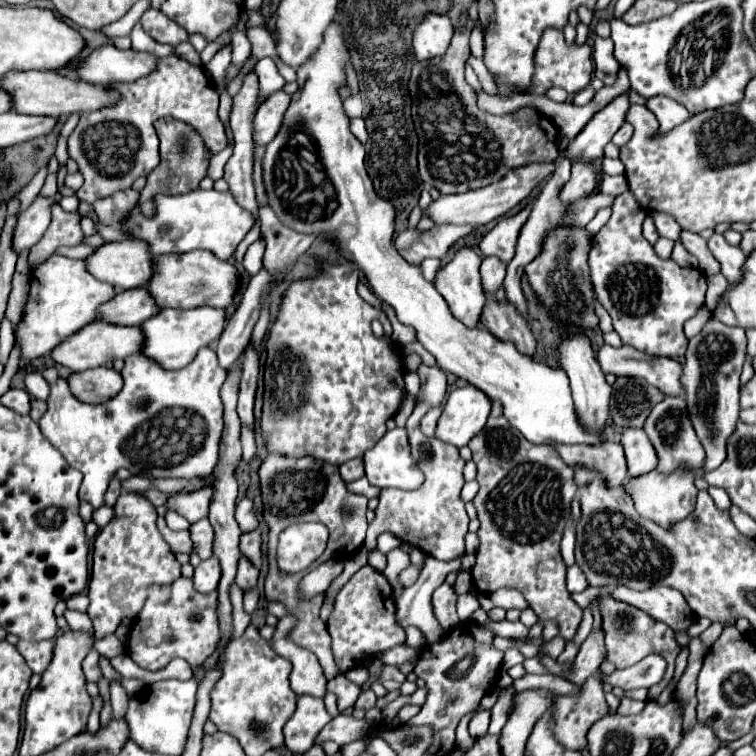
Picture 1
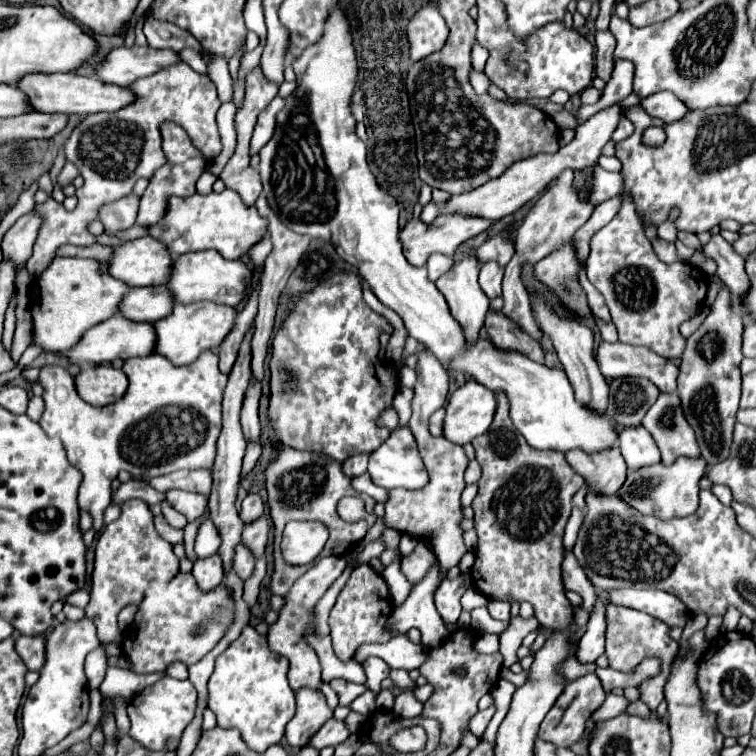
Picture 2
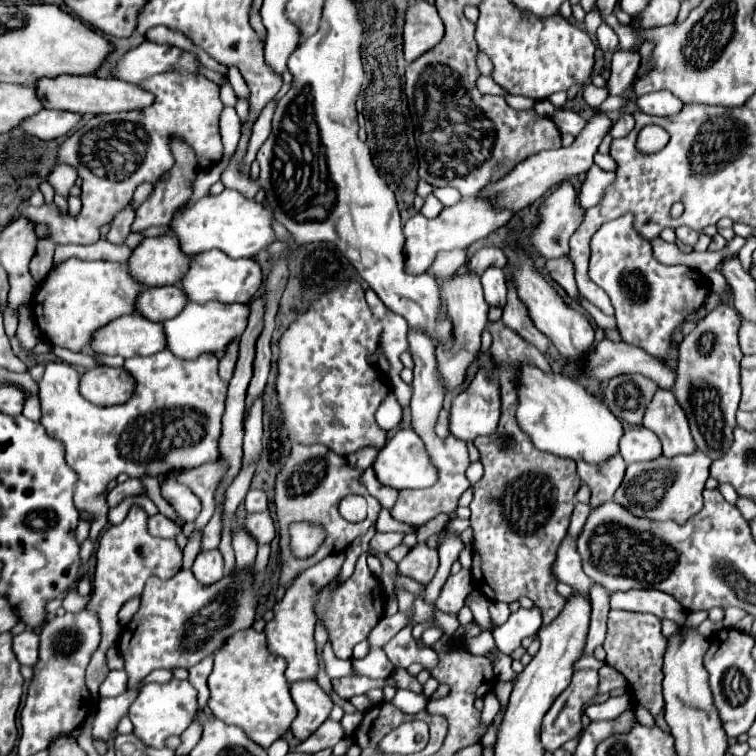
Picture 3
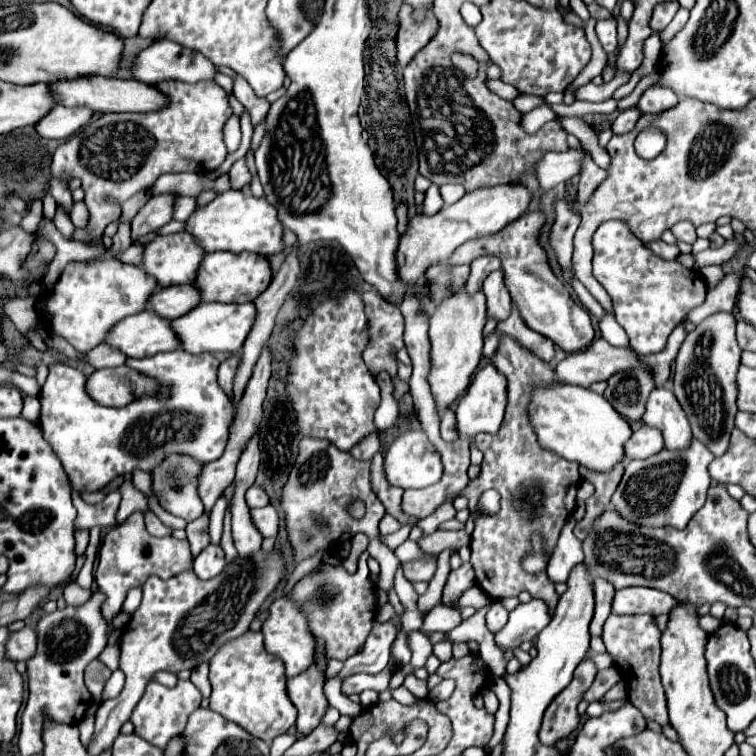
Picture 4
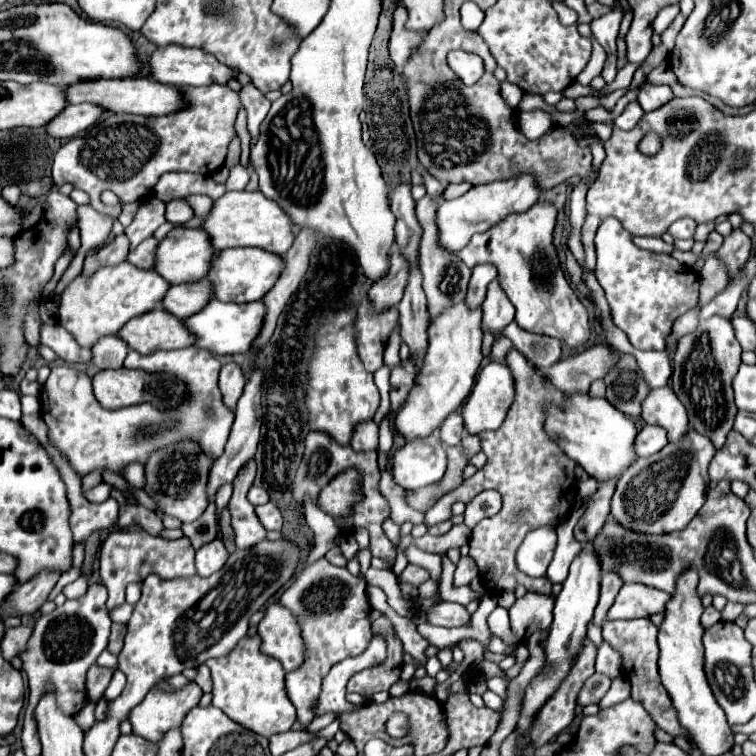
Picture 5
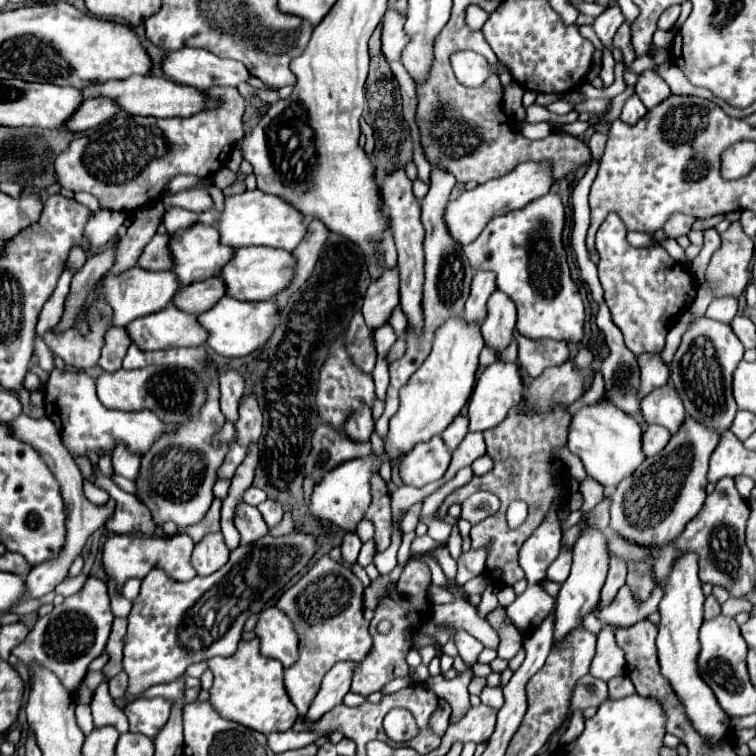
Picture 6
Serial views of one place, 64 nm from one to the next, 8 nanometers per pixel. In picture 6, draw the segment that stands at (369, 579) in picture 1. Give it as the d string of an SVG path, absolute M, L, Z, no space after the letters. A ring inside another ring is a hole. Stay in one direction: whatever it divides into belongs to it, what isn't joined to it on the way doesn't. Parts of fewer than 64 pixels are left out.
M368 540L366 544L362 544L362 550L360 550L360 556L358 556L358 564L360 564L362 568L366 568L366 566L368 566L370 562L372 562L374 554L376 554L376 548L374 548L374 542L372 542L372 540ZM320 556L312 568L292 586L288 588L276 602L280 610L288 614L294 622L294 628L300 638L300 660L284 670L284 684L292 704L298 708L298 716L306 720L306 712L320 688L324 674L340 660L364 660L366 654L372 650L372 636L368 632L368 620L364 618L364 584L352 574L350 568L336 564L328 556Z

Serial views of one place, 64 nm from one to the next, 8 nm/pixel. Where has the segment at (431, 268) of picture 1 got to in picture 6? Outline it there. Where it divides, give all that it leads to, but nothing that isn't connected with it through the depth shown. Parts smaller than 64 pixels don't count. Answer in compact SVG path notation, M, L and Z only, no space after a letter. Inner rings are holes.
M546 194L522 210L492 220L480 236L464 246L464 256L474 270L494 270L496 286L516 304L516 328L528 338L556 338L578 344L584 338L584 304L570 278L562 248L564 204L558 194Z

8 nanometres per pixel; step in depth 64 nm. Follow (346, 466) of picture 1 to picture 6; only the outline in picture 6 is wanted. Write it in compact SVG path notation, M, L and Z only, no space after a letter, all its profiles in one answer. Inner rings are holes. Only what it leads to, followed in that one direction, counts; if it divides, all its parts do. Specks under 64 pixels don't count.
M364 408L364 412L356 412L346 422L346 436L352 442L370 442L372 432L374 432L374 418L368 408Z

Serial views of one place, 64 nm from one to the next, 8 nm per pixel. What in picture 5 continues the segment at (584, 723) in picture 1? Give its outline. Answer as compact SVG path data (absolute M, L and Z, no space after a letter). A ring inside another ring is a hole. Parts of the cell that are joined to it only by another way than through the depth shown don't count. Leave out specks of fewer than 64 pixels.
M586 640L584 650L580 652L580 658L572 666L568 678L552 694L552 698L544 704L544 708L538 712L534 720L534 728L532 728L534 746L548 744L560 732L572 726L574 716L576 716L574 708L576 708L578 692L582 690L584 682L594 674L594 658L596 658L596 648L590 640Z

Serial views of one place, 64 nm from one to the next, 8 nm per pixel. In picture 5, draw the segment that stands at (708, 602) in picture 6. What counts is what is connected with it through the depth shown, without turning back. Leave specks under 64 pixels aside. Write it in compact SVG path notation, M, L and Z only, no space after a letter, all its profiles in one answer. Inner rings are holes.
M713 605L704 609L701 616L701 624L704 628L710 627L721 620L721 613Z

